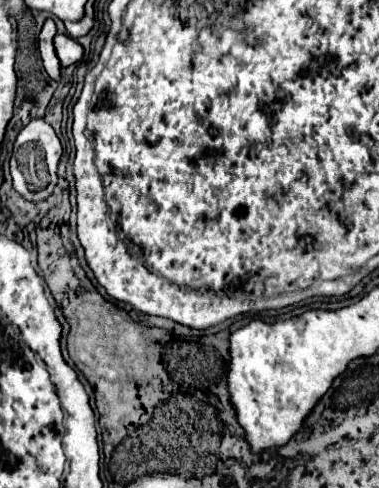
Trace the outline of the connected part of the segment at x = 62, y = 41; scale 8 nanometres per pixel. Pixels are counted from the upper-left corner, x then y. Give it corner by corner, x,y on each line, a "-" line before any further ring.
55,35
53,45
55,45
55,53
61,61
61,67
69,67
83,57
83,47
67,35

